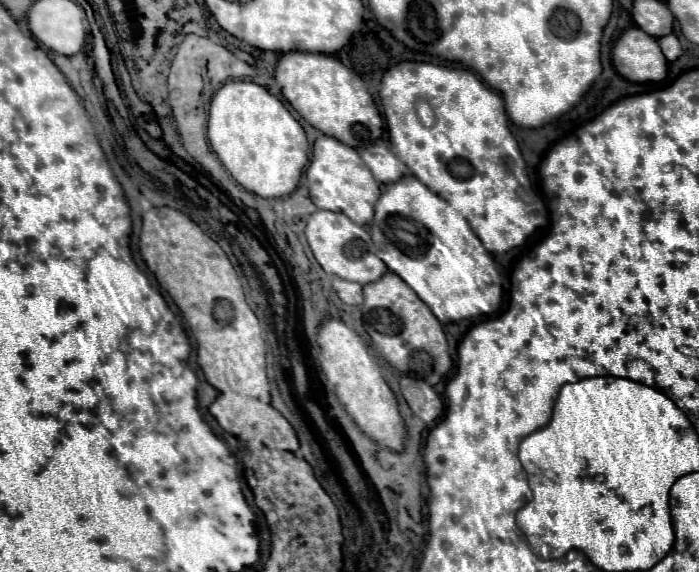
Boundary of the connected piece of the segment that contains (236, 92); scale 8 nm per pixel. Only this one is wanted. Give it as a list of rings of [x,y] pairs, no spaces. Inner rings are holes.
[[[229,80],[215,92],[209,108],[209,142],[229,174],[261,198],[291,194],[309,160],[303,126],[277,96],[249,80]]]

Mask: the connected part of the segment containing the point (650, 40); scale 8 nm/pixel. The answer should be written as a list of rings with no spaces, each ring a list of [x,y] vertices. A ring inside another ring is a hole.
[[[627,28],[613,46],[613,66],[631,82],[661,82],[667,74],[667,60],[657,40],[641,28]]]

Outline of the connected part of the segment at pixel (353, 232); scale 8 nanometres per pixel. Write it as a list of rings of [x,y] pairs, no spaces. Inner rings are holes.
[[[327,210],[313,212],[307,220],[305,236],[313,250],[313,256],[327,274],[335,274],[343,280],[357,282],[363,286],[379,280],[387,272],[385,262],[379,260],[373,252],[369,252],[369,248],[373,246],[369,232],[359,224],[355,224],[353,220],[349,220],[343,212],[327,212]]]

